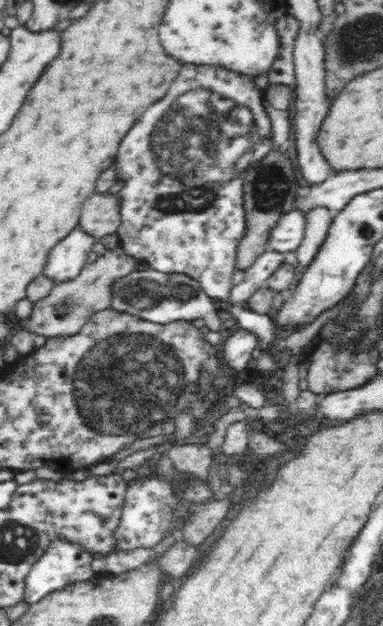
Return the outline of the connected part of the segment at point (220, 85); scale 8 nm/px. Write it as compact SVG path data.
M185 65L177 77L177 81L173 81L169 93L157 101L155 105L151 105L147 109L147 113L141 117L141 121L127 133L127 137L121 143L119 149L119 165L117 165L117 179L123 180L123 187L119 194L123 196L123 203L121 203L121 226L118 227L116 234L119 238L120 245L125 248L125 252L129 255L136 257L139 261L149 264L149 267L165 272L165 273L185 273L199 281L203 290L211 296L211 298L220 300L226 304L227 313L233 321L238 323L241 329L247 331L255 331L259 335L259 347L261 352L269 353L274 360L288 359L288 350L282 345L275 345L275 329L273 321L267 314L258 314L237 305L237 307L229 307L229 295L233 287L233 271L237 268L237 247L241 243L241 239L245 235L247 229L246 211L244 206L244 197L242 197L242 173L246 170L248 165L259 161L261 157L265 157L269 153L269 149L273 147L271 137L270 118L263 108L263 91L256 88L253 78L247 78L237 73L232 73L227 70L213 67L193 67L193 65Z

